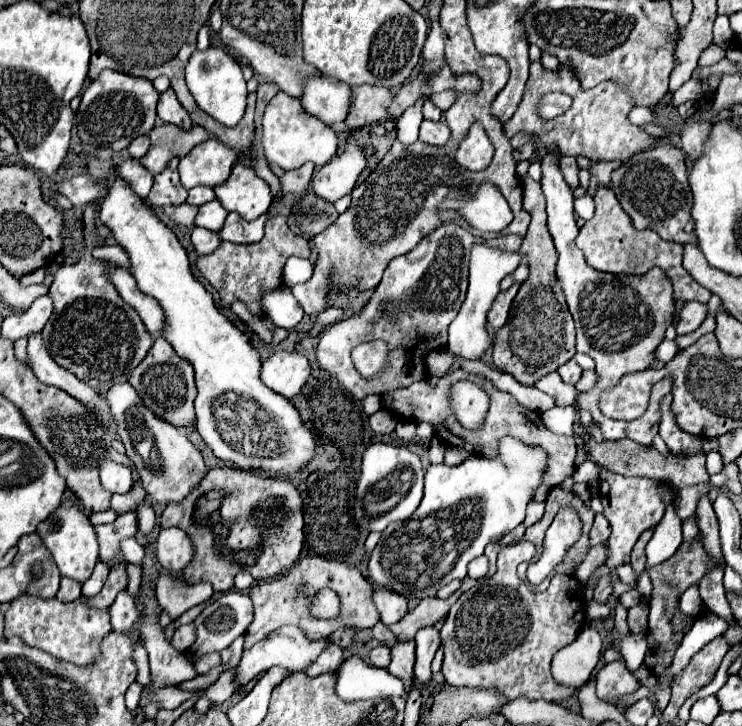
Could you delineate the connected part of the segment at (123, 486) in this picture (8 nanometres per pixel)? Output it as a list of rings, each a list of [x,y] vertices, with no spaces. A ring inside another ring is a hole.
[[[103,460],[99,464],[99,472],[101,472],[101,484],[103,488],[107,488],[109,492],[117,492],[117,494],[127,494],[131,490],[131,470],[129,466],[117,464],[113,460]]]

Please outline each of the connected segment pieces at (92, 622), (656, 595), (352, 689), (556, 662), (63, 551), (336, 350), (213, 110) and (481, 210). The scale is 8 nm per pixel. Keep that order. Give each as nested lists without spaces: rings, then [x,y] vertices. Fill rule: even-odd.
[[[19,596],[5,612],[5,636],[19,636],[25,644],[41,648],[59,660],[77,666],[91,664],[91,660],[99,656],[99,644],[109,632],[109,612],[87,608],[85,598],[75,602],[59,602],[57,598],[43,600],[37,596]]]
[[[699,534],[695,540],[691,542],[683,542],[679,546],[679,550],[665,562],[661,562],[659,566],[653,566],[649,568],[649,576],[651,576],[651,582],[653,583],[653,589],[651,594],[651,602],[649,602],[649,608],[651,612],[648,615],[648,630],[646,634],[646,640],[648,650],[652,649],[656,653],[659,653],[661,660],[653,666],[653,674],[655,676],[661,676],[673,662],[673,656],[675,656],[675,650],[679,648],[679,642],[675,640],[675,630],[673,630],[673,614],[677,612],[679,608],[679,598],[681,594],[693,586],[693,584],[699,584],[699,580],[705,576],[707,571],[716,564],[716,561],[705,554],[705,548],[703,548],[703,536]]]
[[[351,656],[337,670],[337,694],[343,700],[367,700],[367,698],[403,698],[407,692],[403,682],[383,668],[373,668],[361,658]]]
[[[587,624],[575,642],[561,648],[553,658],[553,676],[559,684],[579,688],[583,686],[597,666],[601,654],[599,632]]]
[[[71,498],[69,506],[61,504],[57,510],[53,510],[51,516],[37,526],[37,534],[41,536],[43,544],[51,552],[55,564],[59,566],[61,576],[67,576],[67,578],[73,578],[79,582],[85,582],[91,576],[93,566],[97,564],[97,558],[99,558],[99,544],[97,544],[97,536],[95,536],[95,528],[91,526],[87,514],[83,514],[83,510],[79,510],[79,506],[73,498]]]
[[[451,222],[423,238],[407,256],[395,258],[387,266],[383,280],[365,308],[323,330],[323,342],[319,342],[317,350],[319,366],[337,376],[345,390],[359,400],[369,394],[385,394],[397,388],[407,388],[419,380],[427,380],[425,356],[431,350],[441,348],[441,344],[447,344],[447,326],[457,316],[465,300],[469,258],[475,244],[479,244],[477,236]],[[369,340],[387,342],[389,352],[393,354],[393,360],[389,362],[391,366],[375,378],[363,378],[351,362],[351,350]]]
[[[211,46],[203,52],[197,50],[195,54],[191,54],[191,60],[185,68],[185,80],[197,106],[203,108],[203,112],[207,112],[209,116],[213,116],[219,124],[231,128],[243,118],[247,104],[247,84],[239,64],[225,50]]]
[[[481,182],[477,192],[467,200],[445,198],[437,210],[455,210],[463,216],[465,222],[469,222],[473,228],[481,232],[501,232],[513,220],[513,212],[507,200],[491,182]]]

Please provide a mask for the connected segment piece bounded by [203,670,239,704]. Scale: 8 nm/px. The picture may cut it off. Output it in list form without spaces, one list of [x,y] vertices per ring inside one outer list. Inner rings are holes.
[[[227,670],[221,673],[219,680],[203,690],[203,696],[207,696],[213,704],[223,704],[239,686],[235,684],[235,670]]]

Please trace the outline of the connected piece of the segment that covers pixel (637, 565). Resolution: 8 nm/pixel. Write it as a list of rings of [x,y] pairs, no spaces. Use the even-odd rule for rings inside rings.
[[[647,530],[647,532],[643,532],[643,536],[637,540],[637,544],[635,544],[635,548],[633,548],[633,552],[631,552],[631,566],[633,566],[633,572],[635,572],[635,576],[639,576],[643,570],[645,570],[645,544],[649,542],[649,538],[653,536],[653,530]]]

